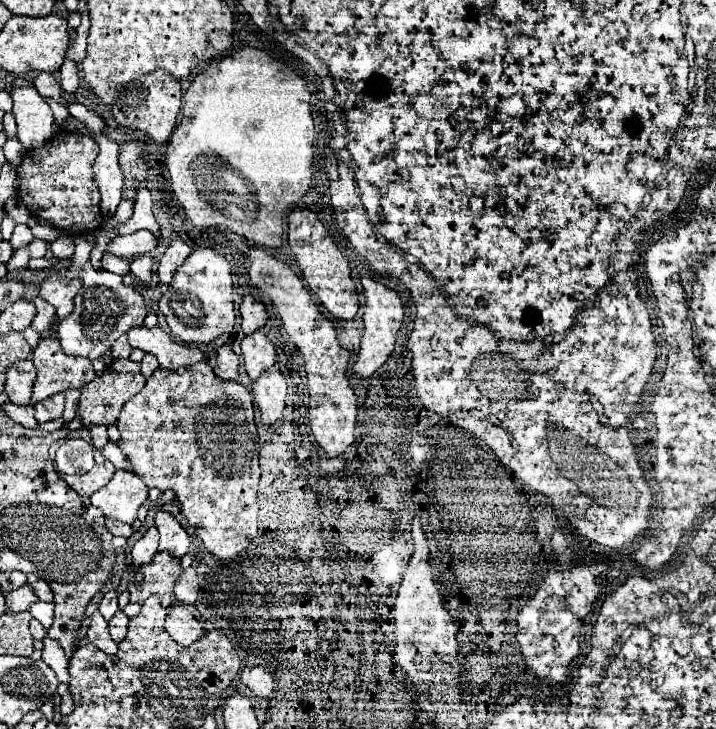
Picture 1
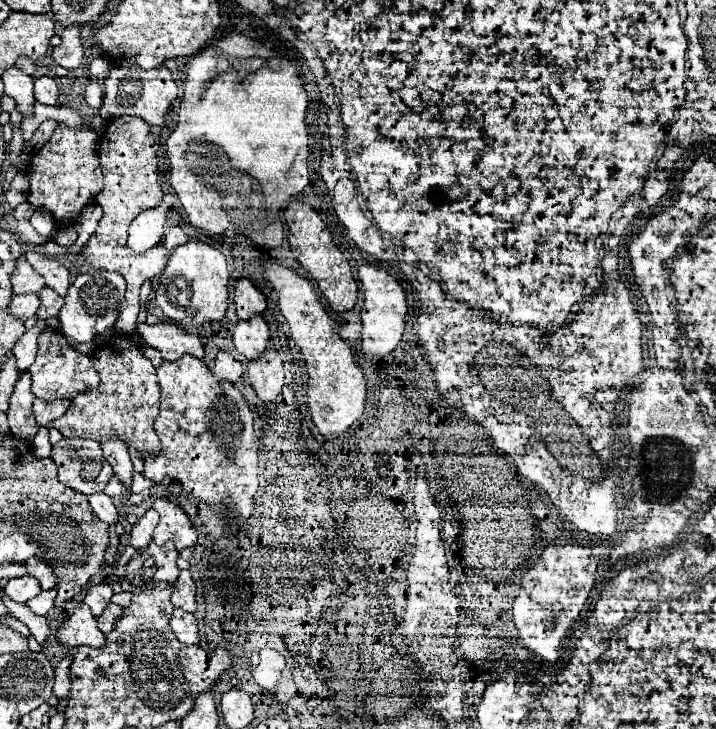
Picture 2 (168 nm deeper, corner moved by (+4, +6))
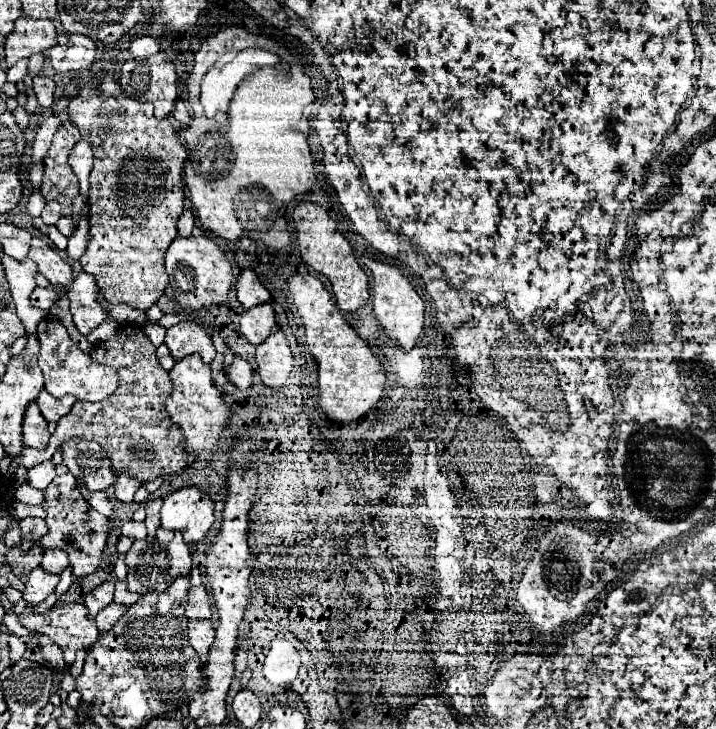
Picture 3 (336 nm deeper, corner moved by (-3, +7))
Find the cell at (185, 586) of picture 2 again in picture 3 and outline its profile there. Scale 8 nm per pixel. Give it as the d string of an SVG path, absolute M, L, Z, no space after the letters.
M191 586L185 610L187 610L185 612L187 618L193 618L193 620L211 618L211 604L209 604L209 598L203 586Z

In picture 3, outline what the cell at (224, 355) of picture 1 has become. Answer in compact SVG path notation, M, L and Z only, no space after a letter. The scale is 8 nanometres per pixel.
M235 356L233 362L225 368L227 378L231 384L235 384L237 388L247 388L253 382L253 370L247 364L247 360L243 360L241 356Z

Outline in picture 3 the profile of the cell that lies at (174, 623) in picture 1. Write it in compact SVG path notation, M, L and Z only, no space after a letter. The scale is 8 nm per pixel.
M189 620L189 644L199 654L201 662L207 660L207 652L215 640L215 626L211 620Z

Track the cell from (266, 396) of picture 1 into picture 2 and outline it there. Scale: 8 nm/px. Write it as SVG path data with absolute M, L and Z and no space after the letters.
M272 345L258 359L248 361L248 381L262 401L278 399L284 385L284 365Z

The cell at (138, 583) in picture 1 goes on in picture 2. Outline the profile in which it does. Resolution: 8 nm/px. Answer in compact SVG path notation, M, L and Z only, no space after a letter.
M154 541L146 549L134 549L128 545L116 561L116 575L124 591L138 593L152 589L156 583L176 583L178 579L178 551L172 543L156 545Z

